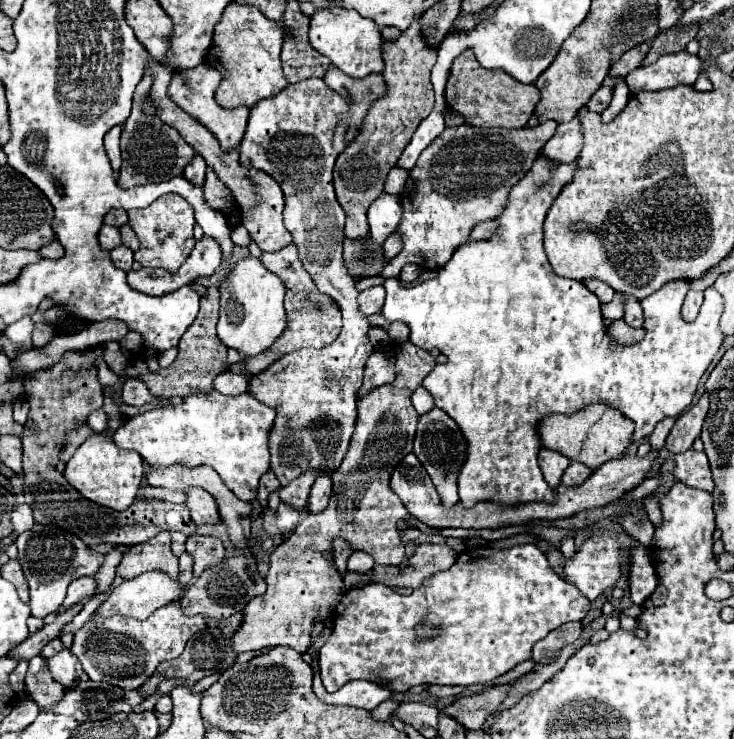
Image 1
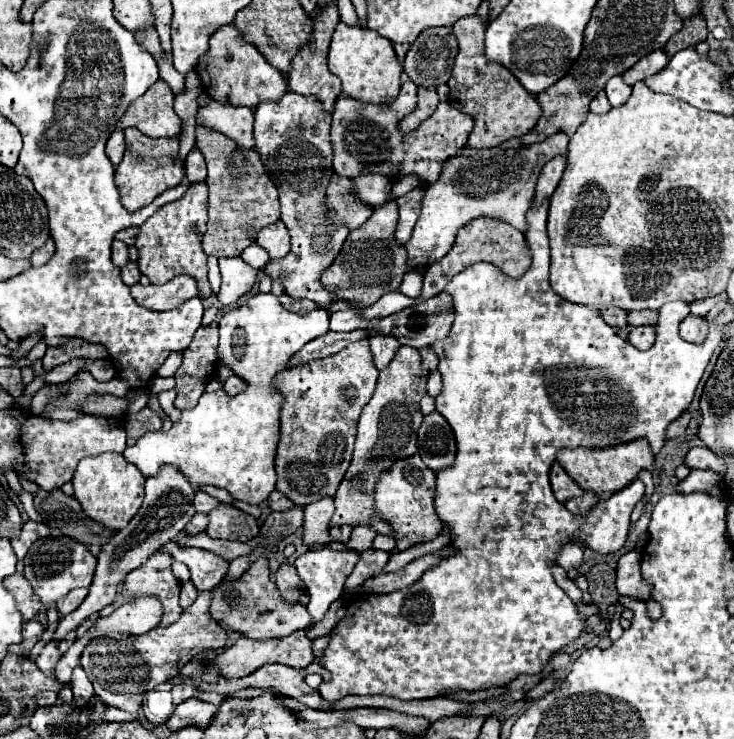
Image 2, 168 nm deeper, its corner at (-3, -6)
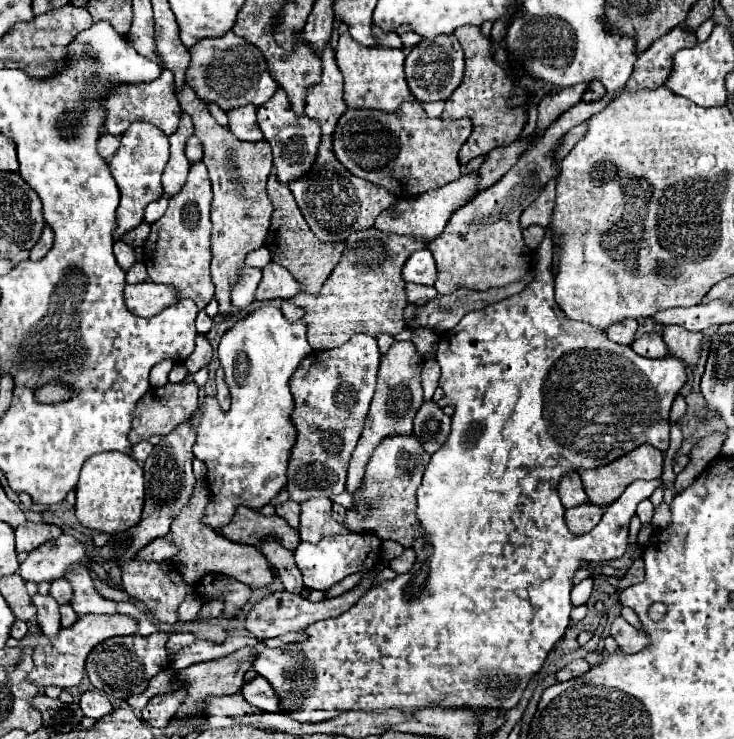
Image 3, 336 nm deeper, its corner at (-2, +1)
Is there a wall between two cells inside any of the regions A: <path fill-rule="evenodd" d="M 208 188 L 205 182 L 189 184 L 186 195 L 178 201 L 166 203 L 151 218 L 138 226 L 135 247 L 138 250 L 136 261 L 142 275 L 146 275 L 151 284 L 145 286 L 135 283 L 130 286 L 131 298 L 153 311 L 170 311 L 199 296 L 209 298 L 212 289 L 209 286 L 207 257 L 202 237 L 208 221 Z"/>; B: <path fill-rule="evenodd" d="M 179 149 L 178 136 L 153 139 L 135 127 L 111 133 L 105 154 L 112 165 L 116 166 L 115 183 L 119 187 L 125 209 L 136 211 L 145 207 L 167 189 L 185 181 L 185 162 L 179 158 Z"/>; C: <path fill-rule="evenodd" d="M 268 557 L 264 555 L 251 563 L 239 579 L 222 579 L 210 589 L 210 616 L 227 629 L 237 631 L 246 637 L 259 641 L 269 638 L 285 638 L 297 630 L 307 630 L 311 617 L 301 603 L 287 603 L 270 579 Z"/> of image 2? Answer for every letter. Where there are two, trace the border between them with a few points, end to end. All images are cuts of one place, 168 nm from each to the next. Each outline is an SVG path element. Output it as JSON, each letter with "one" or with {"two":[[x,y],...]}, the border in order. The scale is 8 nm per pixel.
{"A":{"two":[[151,284],[165,283],[176,274],[186,273],[196,280],[198,295]]},"B":{"two":[[124,130],[125,149],[122,159],[116,166]]},"C":"one"}

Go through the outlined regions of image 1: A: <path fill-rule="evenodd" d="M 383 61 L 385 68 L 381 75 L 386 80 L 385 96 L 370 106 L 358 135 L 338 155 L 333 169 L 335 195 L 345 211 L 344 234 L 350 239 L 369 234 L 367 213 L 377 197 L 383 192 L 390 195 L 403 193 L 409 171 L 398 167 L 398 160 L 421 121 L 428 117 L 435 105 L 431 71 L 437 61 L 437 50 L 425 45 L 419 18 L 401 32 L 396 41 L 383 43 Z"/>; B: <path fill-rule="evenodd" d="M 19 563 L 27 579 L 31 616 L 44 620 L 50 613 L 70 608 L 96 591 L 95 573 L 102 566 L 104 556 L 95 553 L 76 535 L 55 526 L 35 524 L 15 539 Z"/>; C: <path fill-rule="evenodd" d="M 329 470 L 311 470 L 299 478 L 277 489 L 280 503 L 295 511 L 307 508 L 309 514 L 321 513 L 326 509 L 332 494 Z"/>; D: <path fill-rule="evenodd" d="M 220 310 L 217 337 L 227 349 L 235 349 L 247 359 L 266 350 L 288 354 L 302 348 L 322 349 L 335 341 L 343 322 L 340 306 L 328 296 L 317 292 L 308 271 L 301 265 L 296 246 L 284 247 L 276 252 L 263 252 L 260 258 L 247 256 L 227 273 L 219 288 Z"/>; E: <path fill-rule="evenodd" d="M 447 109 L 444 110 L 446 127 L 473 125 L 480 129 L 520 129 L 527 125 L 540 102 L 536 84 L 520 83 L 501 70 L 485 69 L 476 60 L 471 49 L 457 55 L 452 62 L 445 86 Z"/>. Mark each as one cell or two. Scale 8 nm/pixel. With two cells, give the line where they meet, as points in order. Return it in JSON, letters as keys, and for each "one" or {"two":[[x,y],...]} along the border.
{"A":{"two":[[396,166],[387,173],[383,182],[383,191]]},"B":{"two":[[92,576],[80,576],[66,588],[66,594],[62,602],[63,607]]},"C":{"two":[[328,475],[322,472],[313,481],[309,488],[306,507]]},"D":{"two":[[260,258],[284,287],[282,304],[286,327],[269,349]]},"E":{"two":[[447,106],[458,112],[463,117],[465,123]]}}

